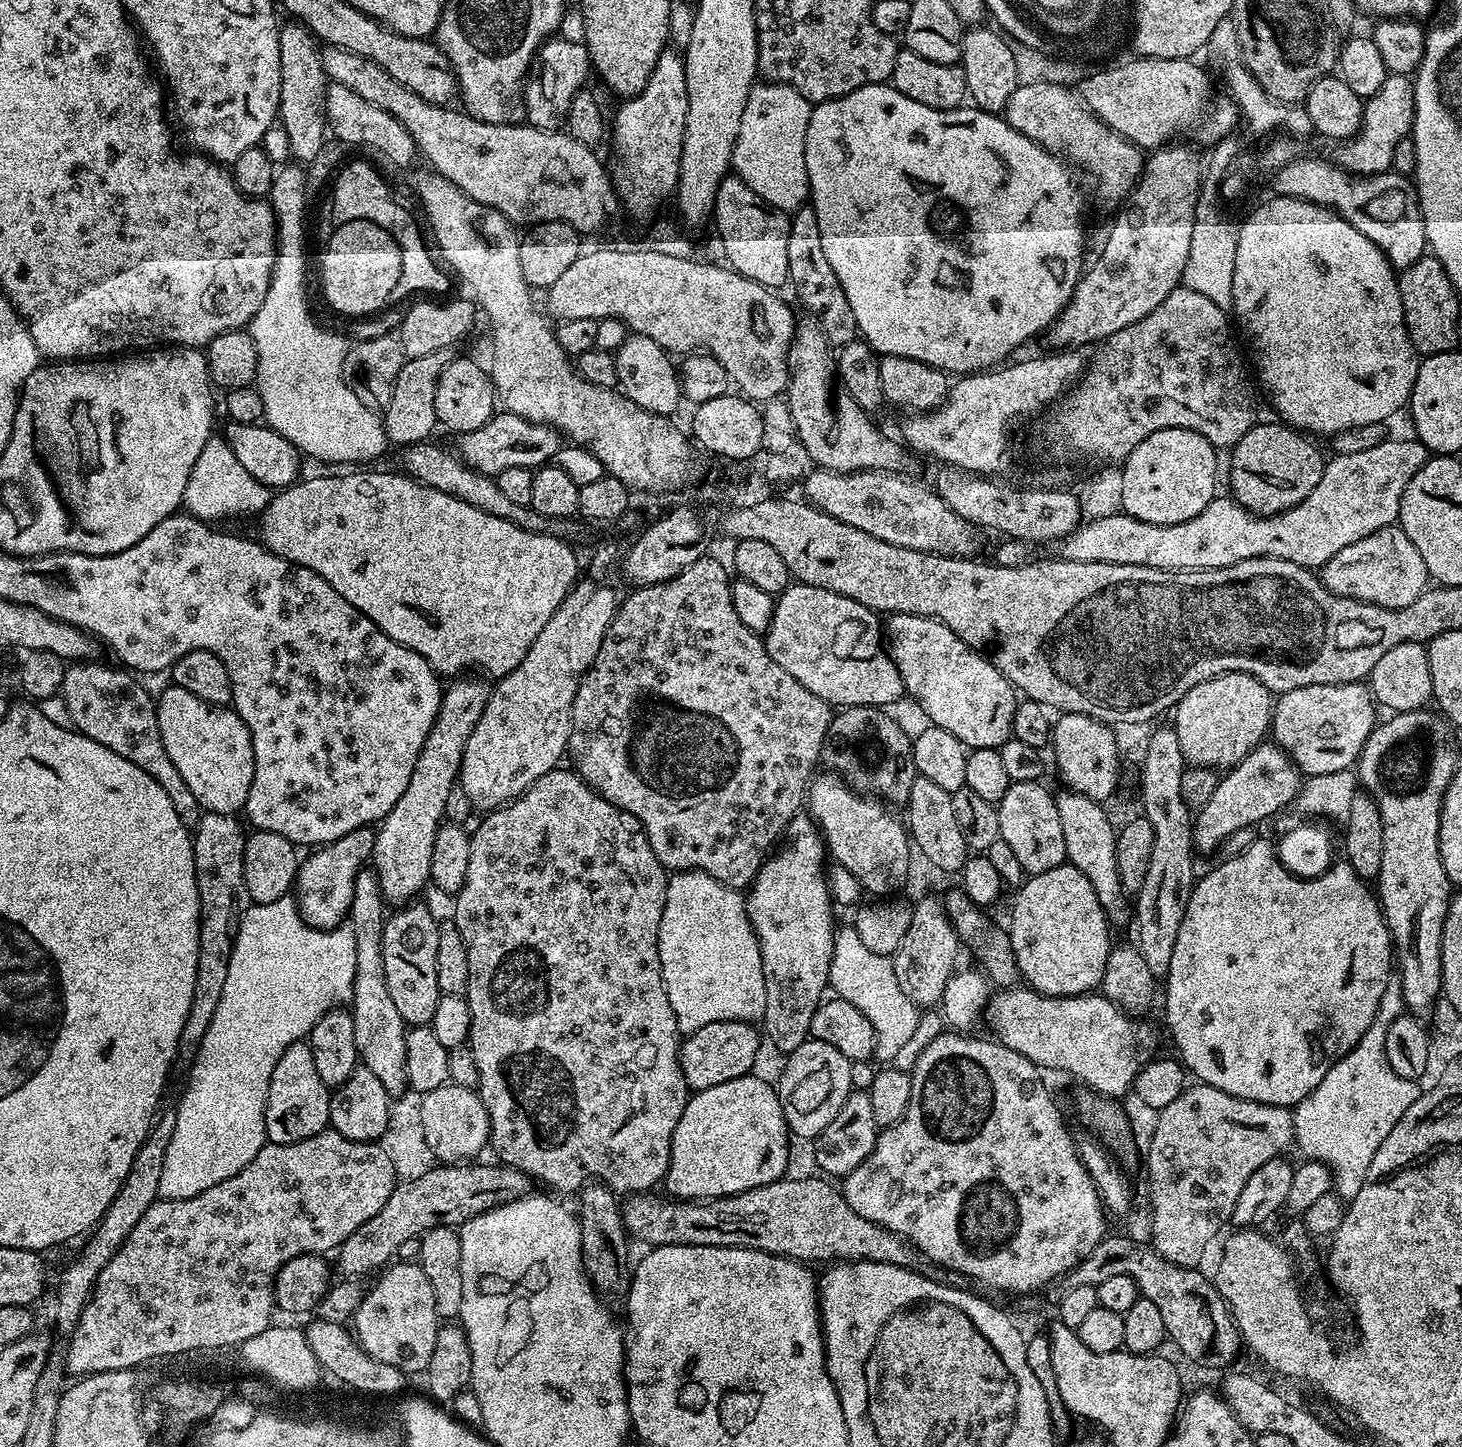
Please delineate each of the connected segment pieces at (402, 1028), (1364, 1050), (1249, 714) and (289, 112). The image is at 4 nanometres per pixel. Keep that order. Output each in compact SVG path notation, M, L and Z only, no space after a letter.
M362 870L354 878L354 898L346 917L354 934L356 965L350 1011L354 1022L354 1046L360 1055L359 1063L374 1073L390 1094L408 1088L406 1078L406 1025L402 1014L390 998L390 986L386 986L386 970L382 958L382 933L386 919L386 901L375 871Z
M1389 982L1382 994L1382 1002L1378 1002L1378 1014L1374 1014L1374 1023L1366 1034L1355 1044L1337 1064L1330 1066L1326 1078L1318 1082L1316 1089L1300 1104L1295 1105L1292 1112L1292 1127L1294 1129L1295 1147L1300 1147L1301 1157L1320 1161L1328 1167L1332 1174L1335 1195L1341 1201L1351 1202L1362 1190L1362 1182L1370 1170L1370 1162L1374 1162L1374 1154L1378 1154L1378 1146L1386 1142L1386 1134L1394 1130L1398 1118L1414 1106L1414 1102L1421 1096L1417 1081L1402 1078L1402 1074L1394 1074L1394 1066L1386 1062L1386 1030L1390 1030L1390 1022L1405 1015L1404 995L1399 983Z
M1227 672L1194 686L1174 709L1174 729L1185 761L1215 770L1233 768L1269 735L1273 707L1273 693L1250 674Z
M296 22L285 23L280 29L279 64L280 64L280 123L289 135L293 159L309 164L317 157L318 150L326 142L328 132L325 110L325 94L330 83L325 68L321 62L317 39L303 25Z

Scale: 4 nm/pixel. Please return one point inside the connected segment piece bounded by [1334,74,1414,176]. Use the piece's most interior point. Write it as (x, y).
(1388, 116)

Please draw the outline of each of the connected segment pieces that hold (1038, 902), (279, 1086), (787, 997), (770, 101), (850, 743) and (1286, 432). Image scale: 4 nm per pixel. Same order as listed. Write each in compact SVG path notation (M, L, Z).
M1065 862L1054 870L1046 870L1037 876L1029 875L1015 892L1016 901L1012 904L1012 917L1006 931L1014 946L1014 958L1018 958L1023 983L1043 996L1082 996L1099 989L1110 951L1109 917L1098 902L1098 894L1094 894L1094 886L1090 886L1086 874Z
M304 1040L286 1046L286 1052L278 1058L278 1066L274 1066L274 1074L270 1074L270 1090L264 1107L267 1143L289 1144L314 1138L314 1134L329 1127L329 1114L330 1088L318 1078L310 1046Z
M797 814L788 824L783 844L760 867L756 879L747 889L746 903L748 921L756 931L755 943L759 947L764 967L766 1006L762 1017L762 1032L767 1039L768 1036L772 1039L773 1046L781 1054L787 1054L809 1039L811 1019L825 995L824 987L826 990L830 984L838 927L836 928L836 920L832 917L834 901L832 893L828 890L826 845L815 821L809 815Z
M757 82L753 84L750 90L750 98L746 98L746 110L742 110L742 126L738 126L738 138L734 146L734 154L732 155L732 168L735 175L746 182L746 186L750 186L750 190L754 190L754 194L758 194L766 203L772 204L775 208L781 208L783 212L791 213L793 210L801 207L809 199L808 190L808 171L806 170L806 126L810 122L810 114L813 105L809 104L808 99L802 94L798 94L798 90L794 90L785 84L774 84L771 82Z
M865 706L863 708L841 707L840 712L828 721L828 738L826 741L826 760L833 764L835 771L848 787L853 788L865 796L879 798L889 805L907 805L910 798L910 786L914 786L918 775L914 766L914 754L912 753L911 735L904 733L904 728L892 716L887 716L887 711L876 706Z
M1257 422L1230 449L1232 465L1228 468L1231 499L1237 500L1247 512L1256 516L1276 516L1290 510L1318 486L1326 463L1323 456L1305 433L1283 423Z

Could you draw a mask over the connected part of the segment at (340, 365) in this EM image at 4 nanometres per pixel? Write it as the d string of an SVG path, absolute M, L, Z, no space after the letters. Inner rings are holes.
M289 162L276 168L270 193L277 226L276 265L272 271L270 290L250 325L259 356L254 386L262 394L267 427L287 436L305 457L313 456L324 464L364 466L367 460L382 455L390 441L384 432L383 419L373 409L366 407L344 380L344 359L350 347L349 341L344 341L336 332L319 328L308 313L308 300L304 297L304 219L308 216L310 204L306 194L307 181L308 173L299 163Z

